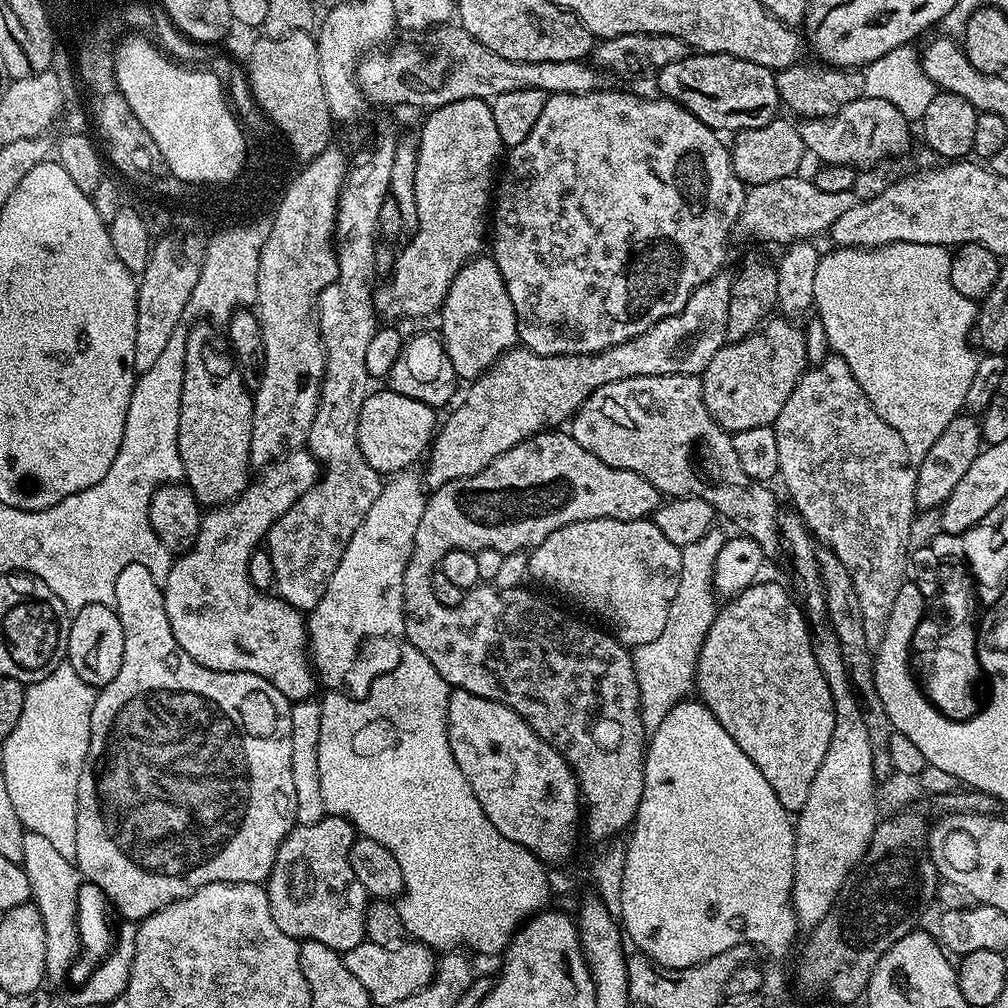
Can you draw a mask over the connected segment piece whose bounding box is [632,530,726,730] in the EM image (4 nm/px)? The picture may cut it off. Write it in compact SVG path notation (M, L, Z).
M709 530L704 535L699 536L694 542L690 542L682 549L682 570L680 571L680 585L678 594L672 603L672 613L668 619L666 630L654 638L654 642L644 644L632 652L632 670L636 675L636 689L640 695L640 723L645 729L655 730L664 723L676 704L681 703L684 691L689 691L694 680L696 671L696 659L700 653L700 647L704 641L704 636L708 628L712 625L712 618L716 614L717 605L712 605L712 592L716 583L716 568L719 562L719 554L724 545L725 533Z

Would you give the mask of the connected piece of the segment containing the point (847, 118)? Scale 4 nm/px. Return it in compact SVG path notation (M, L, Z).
M868 95L844 104L830 116L808 118L803 123L799 125L799 130L807 151L819 154L828 162L844 161L853 166L876 164L887 156L896 156L899 152L906 151L913 128L898 107L882 98Z

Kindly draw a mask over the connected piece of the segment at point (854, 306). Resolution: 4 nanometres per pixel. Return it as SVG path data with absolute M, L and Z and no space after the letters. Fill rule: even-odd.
M894 241L892 244L881 244L879 247L869 248L836 248L832 253L821 255L816 273L814 274L814 308L818 313L818 319L824 324L826 337L829 338L831 347L844 361L852 367L852 373L856 375L867 393L876 413L885 420L898 434L902 434L902 442L906 442L906 450L910 450L913 461L919 462L928 453L930 446L942 438L942 430L952 428L955 418L962 412L966 402L966 392L970 390L970 382L976 373L977 357L972 357L968 350L968 335L972 336L977 319L977 305L968 300L958 290L954 290L954 282L950 282L950 262L952 261L949 249L938 244L919 244L910 241Z

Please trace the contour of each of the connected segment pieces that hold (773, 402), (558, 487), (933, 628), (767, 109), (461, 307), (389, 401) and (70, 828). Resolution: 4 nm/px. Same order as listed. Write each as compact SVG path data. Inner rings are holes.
M784 328L774 329L772 340L768 336L753 336L725 343L724 347L718 350L718 354L714 354L700 381L706 410L713 421L729 434L775 425L788 397L790 381L799 380L802 365L807 361L804 338L796 341ZM771 344L776 348L784 348L784 356L788 359L789 380L776 369L776 356L772 353Z
M545 430L536 433L534 446L564 446L564 462L556 462L550 466L548 484L540 490L540 496L440 496L435 491L427 497L422 520L414 530L412 553L408 559L411 568L416 568L416 584L431 584L428 592L434 592L432 577L441 567L441 561L451 552L482 552L487 548L502 553L523 552L536 548L554 530L562 530L562 526L573 522L587 520L642 520L651 517L662 503L662 493L653 484L646 482L642 474L634 474L630 470L622 470L614 466L606 466L590 450L582 450L578 442L564 430Z
M929 607L917 619L914 631L909 635L906 654L910 656L910 674L914 674L916 688L924 692L924 700L932 700L936 710L942 710L946 700L954 714L954 720L966 722L976 718L980 708L995 699L994 677L988 672L982 654L985 621L940 620L940 612Z
M721 52L689 54L678 62L670 62L654 76L661 97L681 104L717 134L754 130L777 119L776 111L782 108L782 101L776 78L777 73L771 68Z
M480 254L469 259L456 273L438 309L439 335L448 349L457 377L464 382L471 382L489 371L518 340L510 294L495 259L485 256Z
M391 390L373 391L364 400L358 414L356 446L365 463L381 474L399 474L413 467L412 463L433 443L438 421L433 405L406 398Z
M61 662L53 672L47 672L36 678L41 680L23 689L20 716L12 733L2 741L2 774L6 778L10 802L14 802L14 810L18 810L18 818L24 823L25 829L46 838L46 842L50 842L50 846L54 846L62 858L72 862L76 858L76 779L80 777L80 765L88 749L90 710L96 701L96 692L67 662Z

